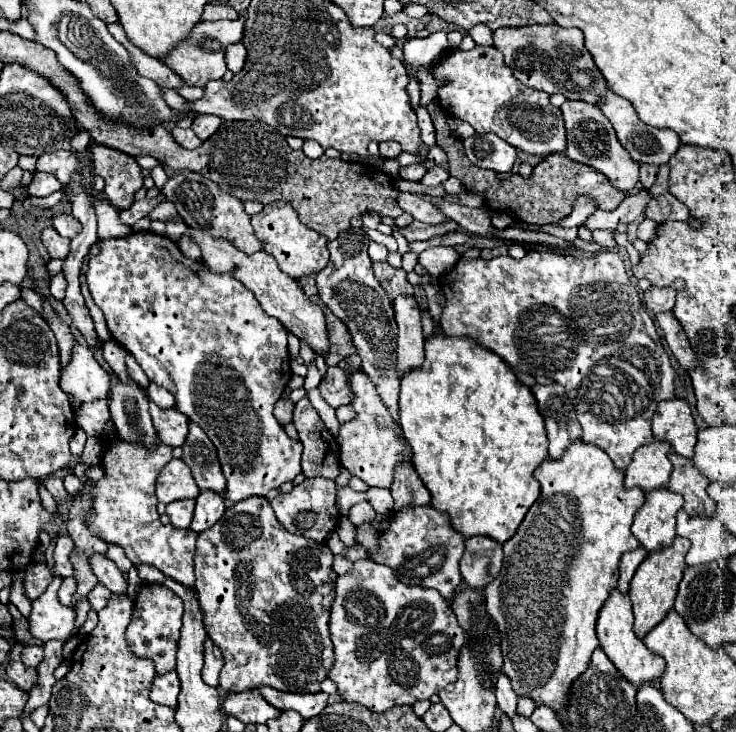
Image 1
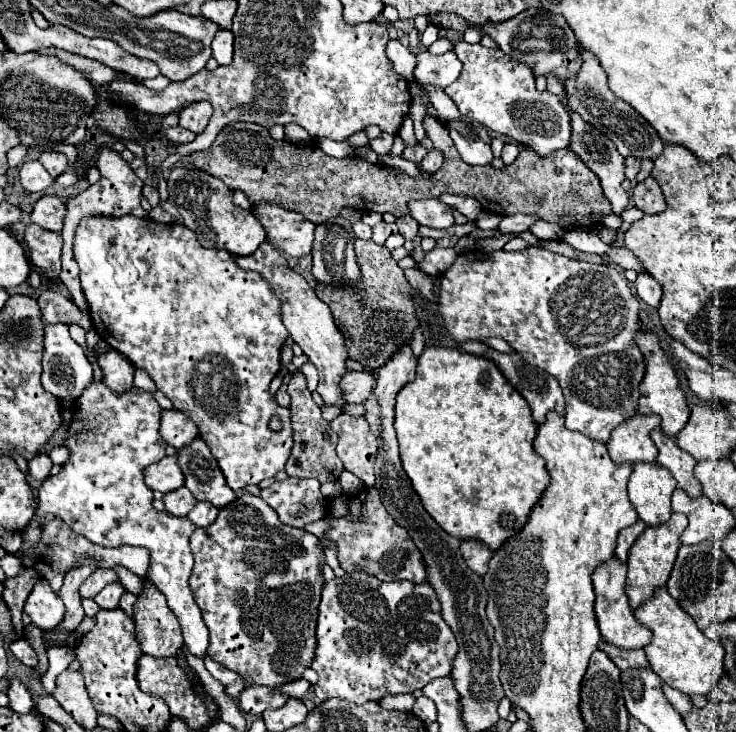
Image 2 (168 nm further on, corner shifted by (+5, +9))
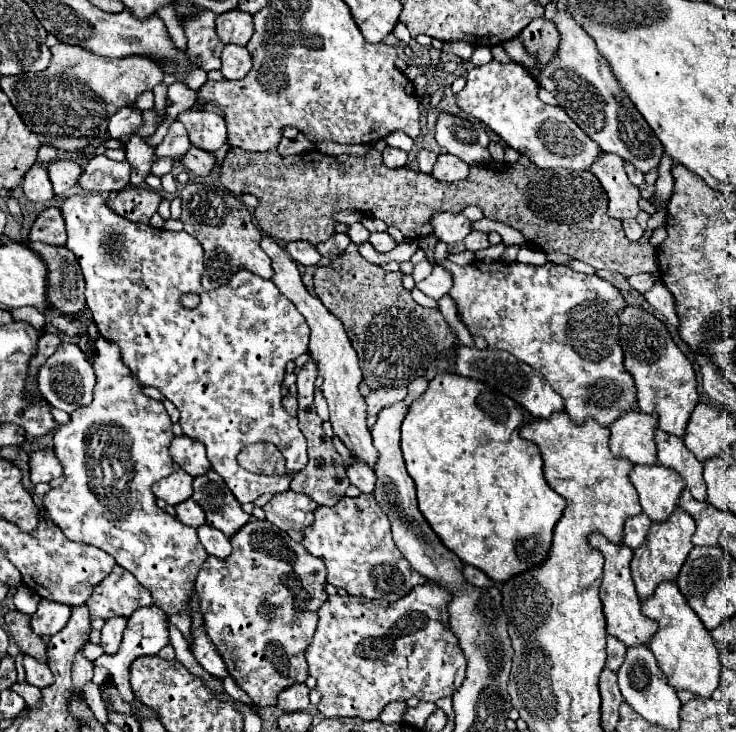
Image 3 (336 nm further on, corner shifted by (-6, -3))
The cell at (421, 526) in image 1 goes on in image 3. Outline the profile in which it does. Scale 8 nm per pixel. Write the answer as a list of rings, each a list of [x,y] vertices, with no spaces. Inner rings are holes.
[[[373,494],[357,498],[343,496],[335,506],[319,506],[313,526],[303,530],[303,546],[325,560],[327,582],[345,588],[351,596],[365,596],[395,602],[409,594],[415,586],[425,584],[425,578],[411,568],[407,558],[393,542],[389,520],[379,508]]]

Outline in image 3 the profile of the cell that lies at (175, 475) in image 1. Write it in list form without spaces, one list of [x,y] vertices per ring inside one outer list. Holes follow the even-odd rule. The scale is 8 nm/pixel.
[[[177,470],[171,476],[155,482],[153,494],[157,498],[163,498],[171,506],[177,506],[179,502],[185,502],[187,498],[191,498],[191,482],[193,478],[187,472]]]

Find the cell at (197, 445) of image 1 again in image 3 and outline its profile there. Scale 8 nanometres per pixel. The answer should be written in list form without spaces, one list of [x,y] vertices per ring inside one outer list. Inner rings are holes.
[[[211,468],[203,476],[193,478],[193,500],[203,508],[207,524],[233,536],[251,516],[235,500],[233,492],[223,484],[223,478]]]

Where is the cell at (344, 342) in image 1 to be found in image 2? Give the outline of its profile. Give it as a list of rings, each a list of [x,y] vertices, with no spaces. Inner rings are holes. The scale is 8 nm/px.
[[[354,238],[356,262],[360,266],[360,278],[350,286],[326,286],[316,284],[316,296],[324,300],[332,312],[352,312],[352,328],[344,322],[338,322],[342,334],[346,336],[348,354],[352,360],[362,362],[366,370],[376,372],[392,356],[412,340],[414,330],[420,326],[416,308],[412,304],[412,288],[404,278],[402,268],[390,256],[388,248],[372,240]]]

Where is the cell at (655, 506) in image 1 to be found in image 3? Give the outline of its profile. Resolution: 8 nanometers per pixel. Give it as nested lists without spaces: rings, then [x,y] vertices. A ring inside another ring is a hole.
[[[633,466],[629,476],[637,488],[643,512],[653,522],[669,518],[685,488],[683,478],[665,466]]]

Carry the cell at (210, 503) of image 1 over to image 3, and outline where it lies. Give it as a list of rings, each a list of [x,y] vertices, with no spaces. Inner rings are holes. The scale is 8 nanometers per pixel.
[[[207,524],[197,528],[199,540],[205,546],[207,554],[217,556],[217,558],[227,558],[231,554],[231,544],[227,540],[227,536],[223,536],[223,532],[219,532],[217,528],[211,528]]]

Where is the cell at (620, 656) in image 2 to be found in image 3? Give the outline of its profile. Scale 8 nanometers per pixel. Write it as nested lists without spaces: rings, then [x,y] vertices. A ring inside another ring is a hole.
[[[613,636],[607,638],[607,662],[605,666],[613,672],[617,672],[621,668],[621,664],[625,662],[625,654],[627,654],[627,646],[619,640],[615,640]]]

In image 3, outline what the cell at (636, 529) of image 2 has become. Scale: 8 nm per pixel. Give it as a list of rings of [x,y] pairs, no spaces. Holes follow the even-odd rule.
[[[639,514],[639,516],[633,516],[627,520],[625,524],[625,546],[629,546],[631,550],[639,548],[645,540],[647,540],[647,532],[651,528],[651,520],[647,518],[647,514]]]

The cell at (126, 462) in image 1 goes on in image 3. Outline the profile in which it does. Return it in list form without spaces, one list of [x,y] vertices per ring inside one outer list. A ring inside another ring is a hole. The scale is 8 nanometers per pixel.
[[[101,336],[95,340],[93,368],[97,376],[93,402],[75,410],[71,414],[71,424],[55,430],[55,454],[63,466],[65,482],[45,494],[43,506],[69,540],[97,546],[111,554],[119,566],[129,570],[137,582],[151,592],[155,606],[163,608],[169,616],[181,612],[191,614],[193,584],[199,568],[207,560],[207,552],[203,552],[203,544],[199,544],[197,530],[157,508],[155,494],[151,492],[153,482],[173,472],[173,460],[169,456],[169,444],[173,440],[171,418],[159,400],[141,392],[141,384],[135,380],[131,370],[125,368],[119,348]]]

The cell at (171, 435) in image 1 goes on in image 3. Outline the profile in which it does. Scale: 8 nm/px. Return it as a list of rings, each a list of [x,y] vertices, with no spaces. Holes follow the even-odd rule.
[[[175,436],[169,454],[173,462],[177,462],[191,476],[199,476],[211,468],[203,444],[199,444],[199,440],[193,442],[189,436]]]

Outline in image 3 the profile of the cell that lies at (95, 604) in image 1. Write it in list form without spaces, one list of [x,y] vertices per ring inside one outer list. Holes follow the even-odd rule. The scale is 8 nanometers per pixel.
[[[119,566],[93,588],[93,594],[87,600],[91,616],[105,620],[111,616],[129,618],[135,608],[151,604],[151,594],[135,580],[135,576],[131,576],[131,572]]]

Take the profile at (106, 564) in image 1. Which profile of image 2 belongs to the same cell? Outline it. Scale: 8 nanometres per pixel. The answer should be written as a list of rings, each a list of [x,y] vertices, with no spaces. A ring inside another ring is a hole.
[[[120,582],[108,584],[108,588],[104,588],[104,590],[94,598],[94,602],[96,602],[98,608],[102,608],[102,610],[114,610],[114,608],[118,606],[118,600],[120,600],[122,592],[124,592],[124,588],[122,588]]]

